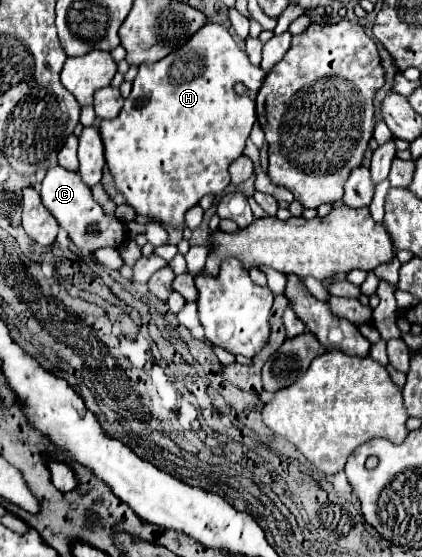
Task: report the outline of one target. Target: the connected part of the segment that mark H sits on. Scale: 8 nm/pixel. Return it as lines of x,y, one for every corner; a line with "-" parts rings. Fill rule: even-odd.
206,24
204,28
200,28
180,50
172,52
170,56
154,62
154,64
142,64
140,66
140,72
134,80
134,86
132,86
132,92
130,96
126,98
124,102
124,108
120,110
120,114
114,118
114,120
100,120
98,122
98,130
100,130
100,138
102,138
102,144
104,144
104,156
106,156
106,164
108,164
108,170
114,178
114,184
118,188
118,192
126,198
126,204
132,206
136,210
136,214
142,214
142,216
148,216
150,220
154,222
160,222
160,224
172,224
172,226
180,226
184,224
184,214
196,206
200,202
202,196
206,194
212,194
212,196
220,196
226,186
230,184
230,176
228,176
228,166
232,160
236,160
244,146
246,146
246,138
250,134
250,128
252,124
256,122
256,108
254,108
254,102
246,96
246,94
236,94
234,92
234,84
236,82
244,82
248,88
260,88
262,80
264,80
264,72
262,68
258,66
252,66
248,56
238,48
238,44
234,42
232,34
220,26
220,24

